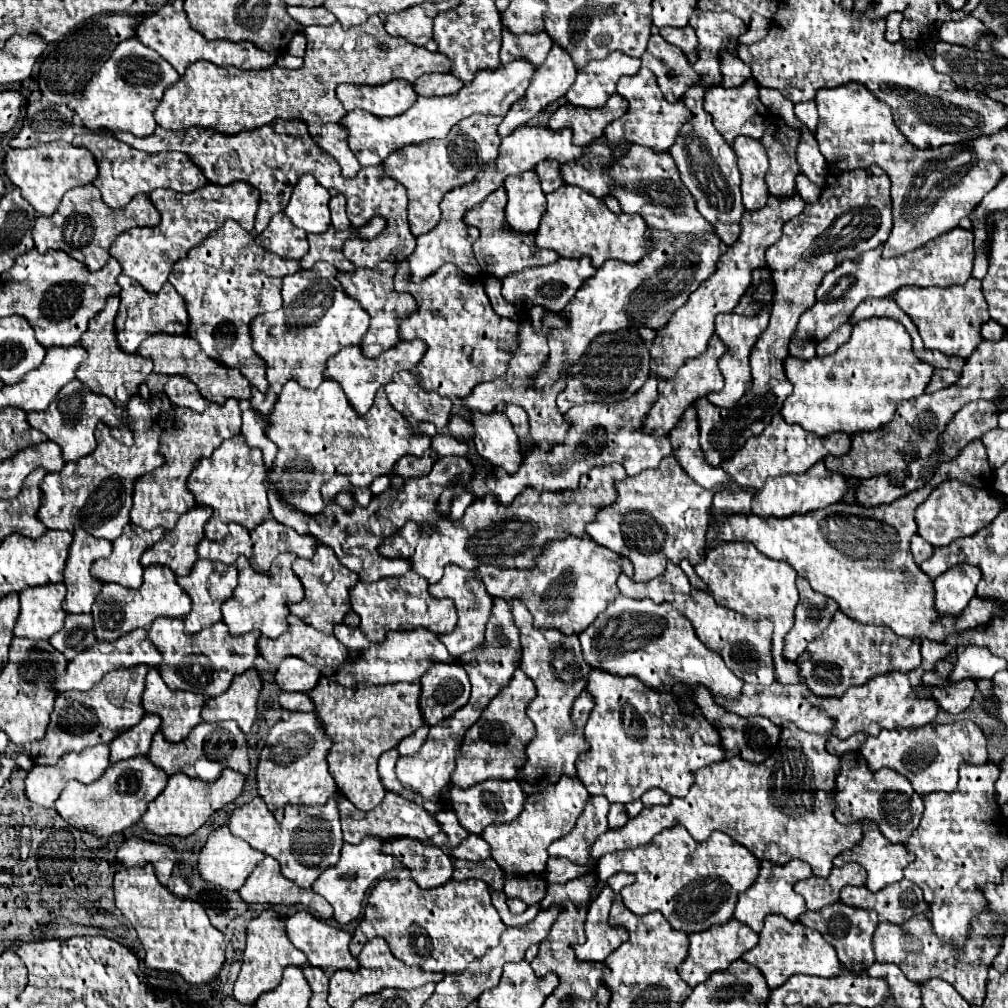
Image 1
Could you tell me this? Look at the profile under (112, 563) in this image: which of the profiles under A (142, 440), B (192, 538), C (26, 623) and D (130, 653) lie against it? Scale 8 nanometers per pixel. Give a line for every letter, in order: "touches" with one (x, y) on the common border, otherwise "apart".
A: touches (121, 531)
B: touches (148, 548)
C: apart
D: apart

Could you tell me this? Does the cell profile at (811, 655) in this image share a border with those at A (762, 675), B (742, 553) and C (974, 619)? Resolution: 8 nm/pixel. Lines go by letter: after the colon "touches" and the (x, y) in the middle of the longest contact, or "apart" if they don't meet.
A: apart
B: touches (800, 672)
C: touches (878, 624)

